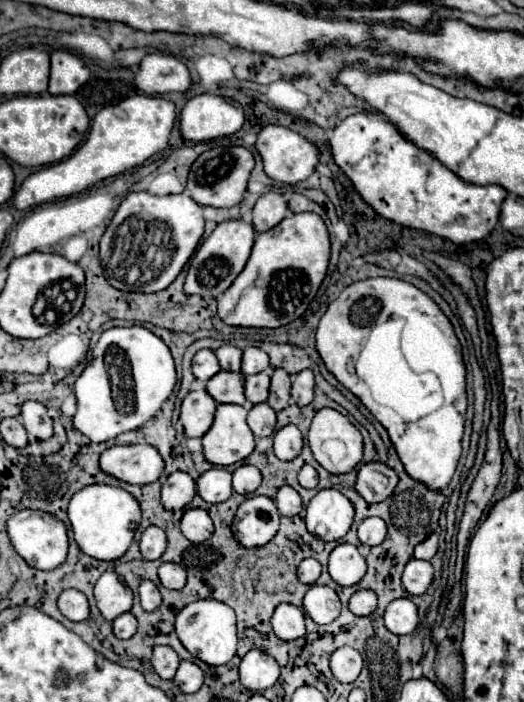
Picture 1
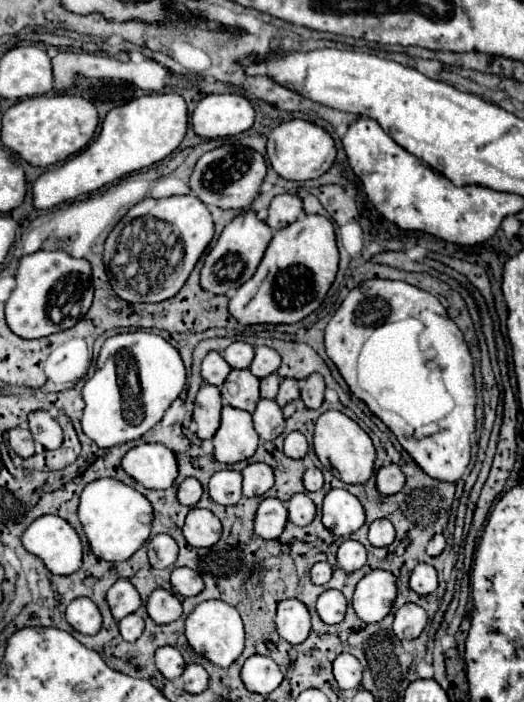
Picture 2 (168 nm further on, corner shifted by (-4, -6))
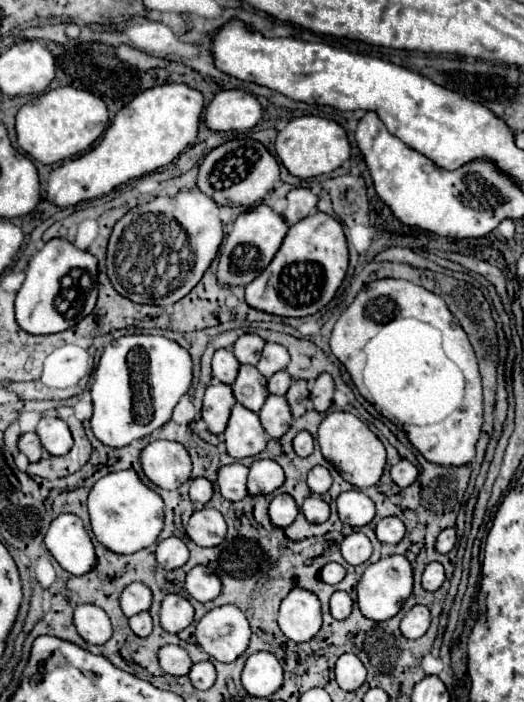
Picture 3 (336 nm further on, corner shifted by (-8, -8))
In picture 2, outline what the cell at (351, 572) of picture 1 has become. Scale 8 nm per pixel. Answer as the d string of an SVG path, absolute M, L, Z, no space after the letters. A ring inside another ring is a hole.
M345 539L345 541L339 545L337 565L339 565L343 571L347 571L347 573L357 571L357 569L361 569L365 563L367 563L367 551L365 551L365 547L363 547L359 541Z

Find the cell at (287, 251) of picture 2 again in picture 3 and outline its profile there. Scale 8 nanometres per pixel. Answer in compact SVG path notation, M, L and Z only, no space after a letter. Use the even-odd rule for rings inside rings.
M317 211L289 227L275 259L253 283L245 287L245 301L252 308L279 317L313 315L333 299L345 279L347 265L349 253L341 223Z

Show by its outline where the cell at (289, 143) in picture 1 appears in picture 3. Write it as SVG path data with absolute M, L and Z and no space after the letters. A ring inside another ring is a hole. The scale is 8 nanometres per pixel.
M305 115L291 119L283 131L279 131L275 139L275 151L279 161L287 167L287 171L299 179L311 179L317 175L325 175L341 167L349 159L349 141L347 133L341 125L331 119Z

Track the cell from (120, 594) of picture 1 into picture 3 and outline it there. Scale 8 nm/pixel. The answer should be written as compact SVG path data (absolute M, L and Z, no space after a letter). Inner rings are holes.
M131 583L121 593L121 611L133 617L151 607L151 591L143 583Z

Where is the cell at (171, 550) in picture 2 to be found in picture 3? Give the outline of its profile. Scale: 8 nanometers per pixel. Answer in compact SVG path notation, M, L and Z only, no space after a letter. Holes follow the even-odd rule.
M167 537L157 545L157 563L163 569L177 569L187 563L189 559L189 549L179 537Z

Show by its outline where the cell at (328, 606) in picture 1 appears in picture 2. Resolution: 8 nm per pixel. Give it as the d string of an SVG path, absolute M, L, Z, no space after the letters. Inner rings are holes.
M329 589L329 591L321 593L317 599L317 613L327 625L335 625L335 623L343 621L345 609L347 609L347 601L341 591Z

